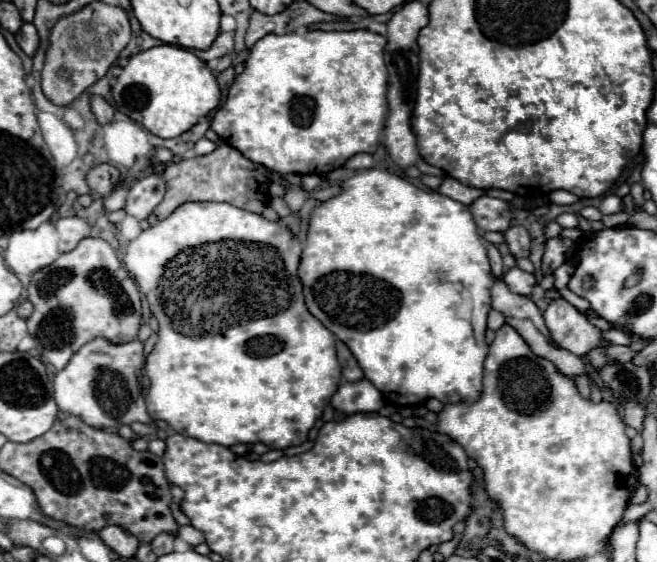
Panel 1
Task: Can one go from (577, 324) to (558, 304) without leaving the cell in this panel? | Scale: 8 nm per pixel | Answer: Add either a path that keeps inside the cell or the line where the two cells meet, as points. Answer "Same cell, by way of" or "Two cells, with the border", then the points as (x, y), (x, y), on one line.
Same cell, by way of (570, 316)

